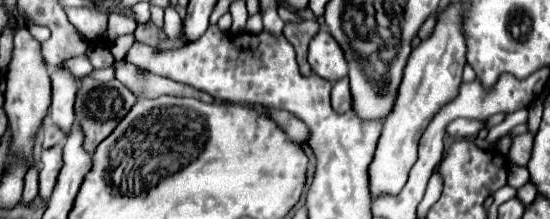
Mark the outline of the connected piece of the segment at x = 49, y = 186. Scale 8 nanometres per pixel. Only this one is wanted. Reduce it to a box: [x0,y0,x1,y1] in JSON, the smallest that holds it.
[39,144,61,202]

